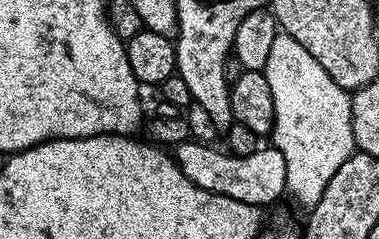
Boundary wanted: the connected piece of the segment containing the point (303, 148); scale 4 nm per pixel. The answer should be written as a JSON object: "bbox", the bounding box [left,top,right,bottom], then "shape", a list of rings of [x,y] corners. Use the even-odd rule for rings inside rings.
{"bbox":[265,35,356,206],"shape":[[[286,35],[273,39],[265,72],[269,87],[273,87],[275,112],[275,126],[270,131],[269,141],[285,155],[287,193],[295,196],[297,204],[313,206],[321,199],[329,179],[337,175],[337,167],[356,152],[351,93],[337,87],[325,67],[321,67],[297,39]]]}

